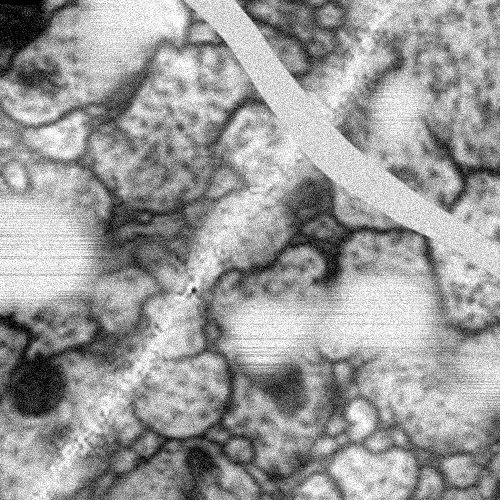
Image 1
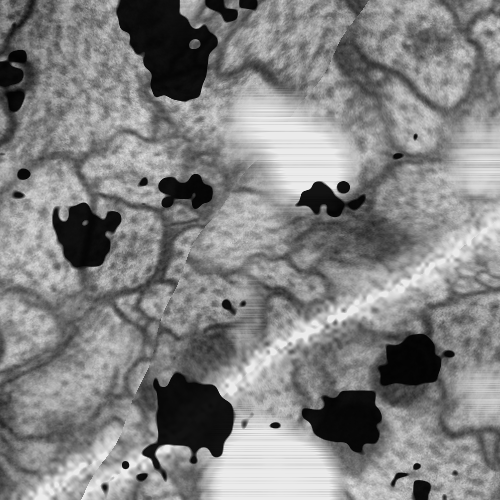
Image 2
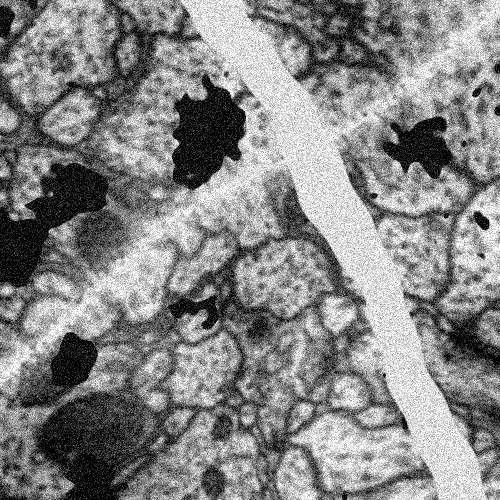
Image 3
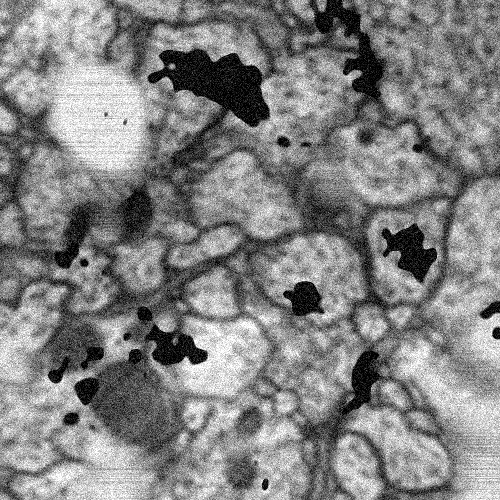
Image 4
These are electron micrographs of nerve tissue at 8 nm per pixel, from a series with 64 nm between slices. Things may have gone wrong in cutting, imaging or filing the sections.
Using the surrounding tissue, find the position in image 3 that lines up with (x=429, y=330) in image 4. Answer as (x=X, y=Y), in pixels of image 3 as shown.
(x=436, y=321)

